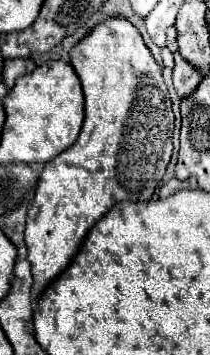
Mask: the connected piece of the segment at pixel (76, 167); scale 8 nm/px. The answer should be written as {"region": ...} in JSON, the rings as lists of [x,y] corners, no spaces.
{"region":[[[115,16],[115,18],[109,18],[109,20],[105,20],[103,24],[95,26],[95,28],[91,30],[91,34],[85,36],[85,38],[71,50],[71,64],[73,64],[73,68],[75,68],[77,76],[81,78],[81,84],[83,84],[83,94],[85,94],[85,122],[83,122],[83,128],[81,128],[81,134],[79,134],[77,142],[75,142],[71,148],[67,148],[65,152],[61,152],[57,158],[53,158],[51,162],[45,164],[45,168],[43,168],[43,172],[41,172],[41,176],[39,176],[37,188],[35,188],[33,204],[31,204],[29,214],[27,214],[25,244],[27,244],[27,252],[29,252],[27,260],[31,262],[33,280],[35,280],[35,282],[33,282],[33,296],[35,296],[35,298],[39,298],[39,296],[45,292],[45,288],[47,288],[47,286],[49,286],[67,266],[69,266],[69,262],[71,262],[71,260],[75,258],[75,254],[79,252],[79,248],[81,248],[81,244],[83,244],[83,240],[85,240],[85,236],[87,236],[87,232],[91,230],[91,226],[95,226],[95,222],[99,222],[99,218],[101,218],[105,212],[109,212],[111,206],[115,206],[115,204],[121,202],[121,200],[151,200],[151,198],[153,198],[153,194],[155,194],[155,190],[157,190],[157,186],[159,186],[159,182],[161,182],[161,178],[163,178],[163,174],[165,174],[165,170],[167,170],[167,164],[169,164],[169,160],[171,160],[171,152],[173,152],[171,136],[173,136],[175,124],[173,124],[173,110],[171,110],[171,100],[169,100],[169,94],[167,94],[167,86],[165,86],[165,82],[163,82],[163,76],[161,76],[161,70],[159,70],[157,62],[153,60],[149,48],[145,46],[145,42],[143,42],[139,30],[137,30],[131,22],[127,22],[125,18]]]}

